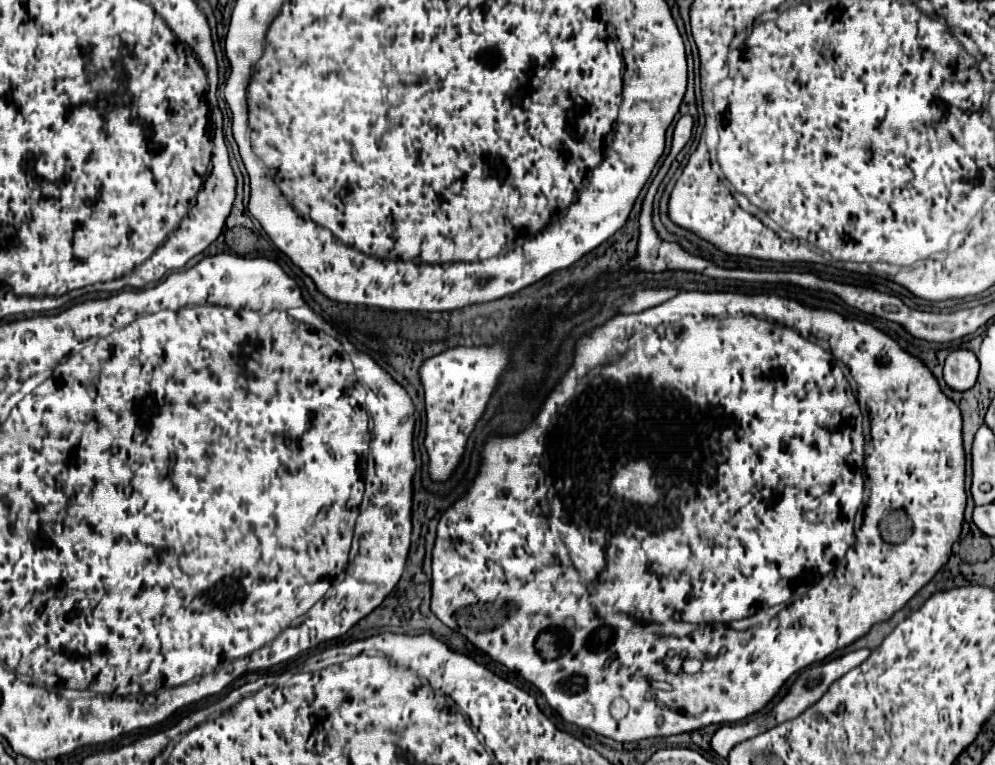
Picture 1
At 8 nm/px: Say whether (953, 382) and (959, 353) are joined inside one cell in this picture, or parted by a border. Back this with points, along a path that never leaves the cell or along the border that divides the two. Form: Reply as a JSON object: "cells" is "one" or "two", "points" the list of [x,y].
{"cells":"one","points":[[958,382]]}

